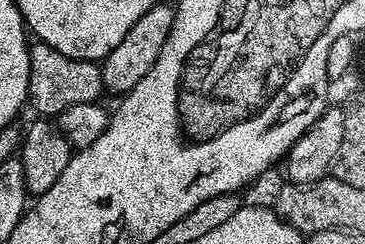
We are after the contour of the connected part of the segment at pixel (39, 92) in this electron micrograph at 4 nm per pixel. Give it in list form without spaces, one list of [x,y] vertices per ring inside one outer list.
[[[40,42],[29,46],[29,98],[28,103],[45,118],[56,118],[63,110],[79,106],[83,102],[97,102],[102,99],[105,83],[101,77],[100,63],[91,60],[72,60],[59,50]]]

